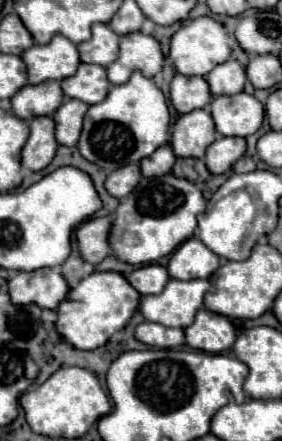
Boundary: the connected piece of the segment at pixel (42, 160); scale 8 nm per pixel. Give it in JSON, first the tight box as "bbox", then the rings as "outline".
{"bbox":[22,117,56,171],"outline":[[[36,117],[30,123],[30,137],[22,149],[22,165],[30,171],[42,171],[54,159],[56,149],[52,117]]]}

